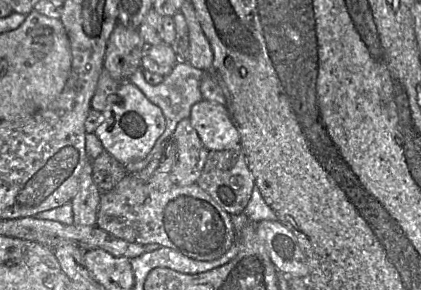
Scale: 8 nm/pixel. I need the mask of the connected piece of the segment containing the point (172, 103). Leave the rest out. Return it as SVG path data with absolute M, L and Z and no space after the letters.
M177 62L172 72L164 77L163 81L158 85L149 84L144 77L144 70L140 67L136 70L128 80L138 87L141 92L156 106L158 106L165 117L166 127L161 137L161 143L166 143L172 138L173 133L180 121L190 117L191 108L194 104L203 100L200 91L200 83L205 74L198 68L193 67L190 63Z

